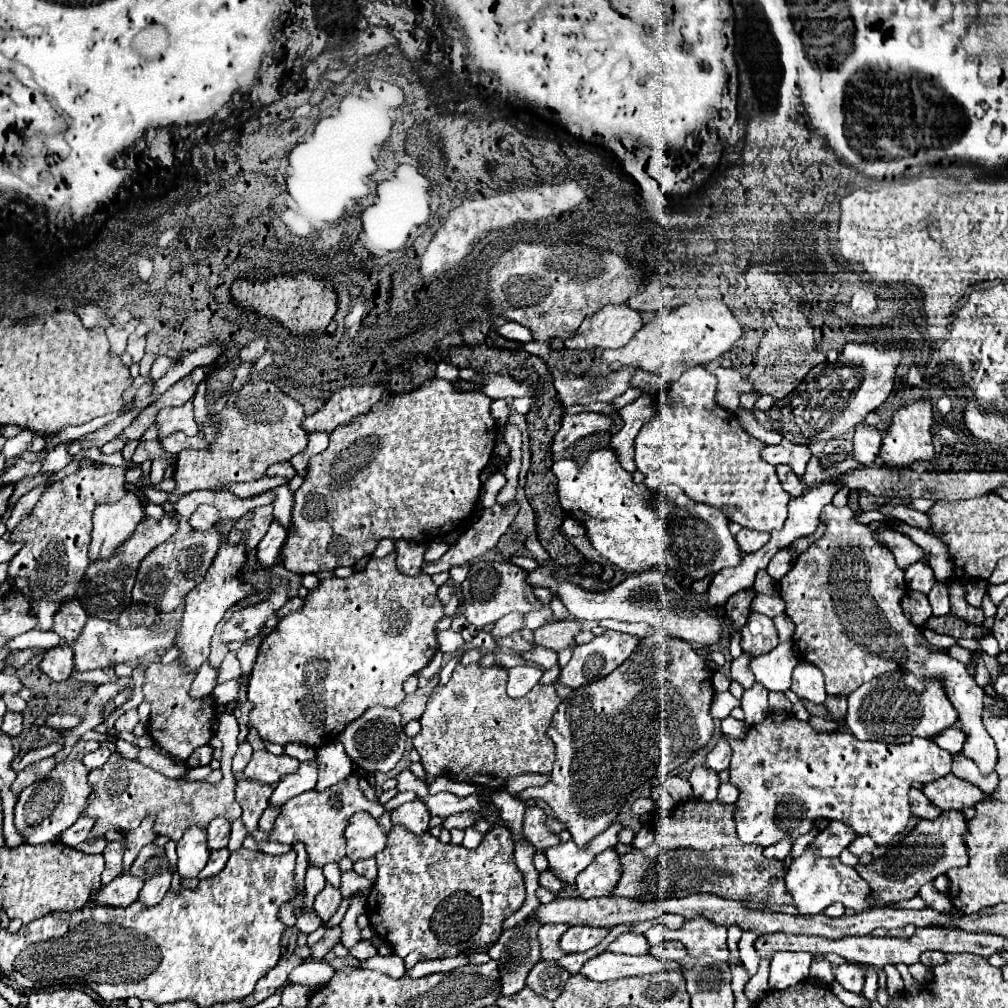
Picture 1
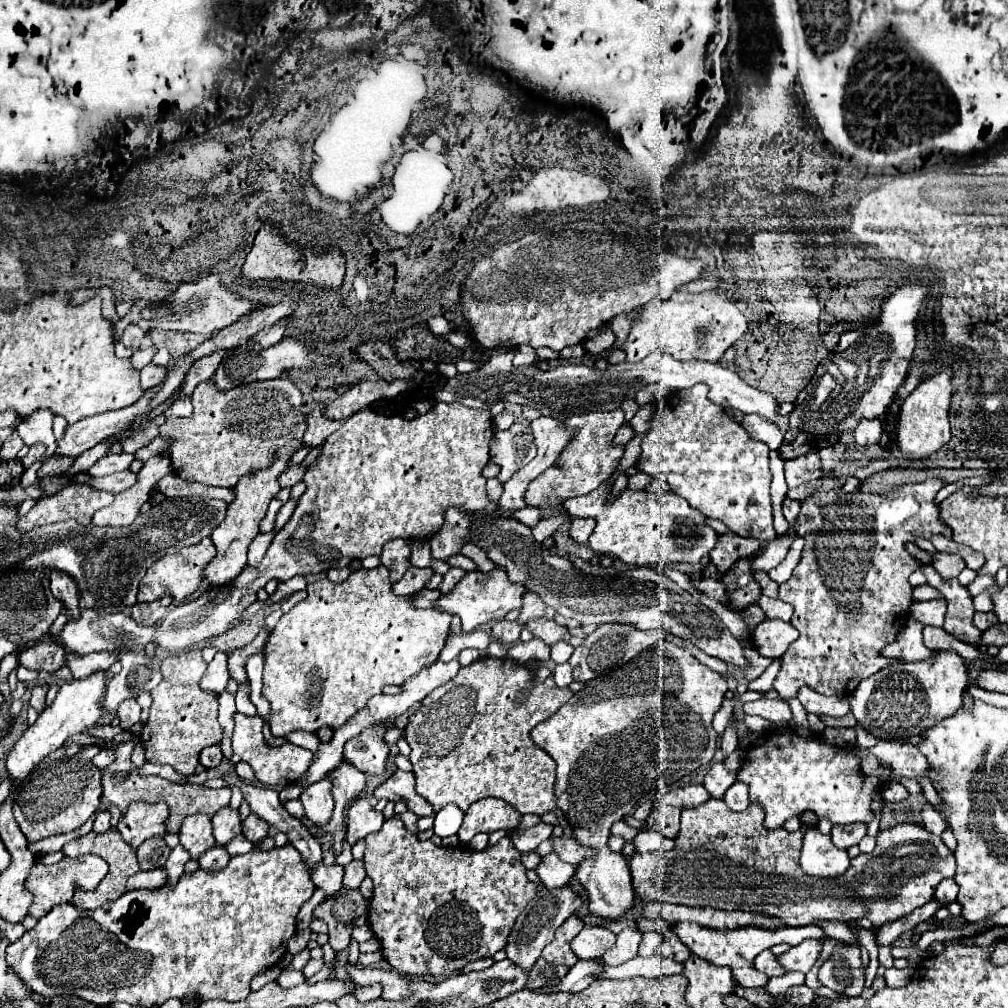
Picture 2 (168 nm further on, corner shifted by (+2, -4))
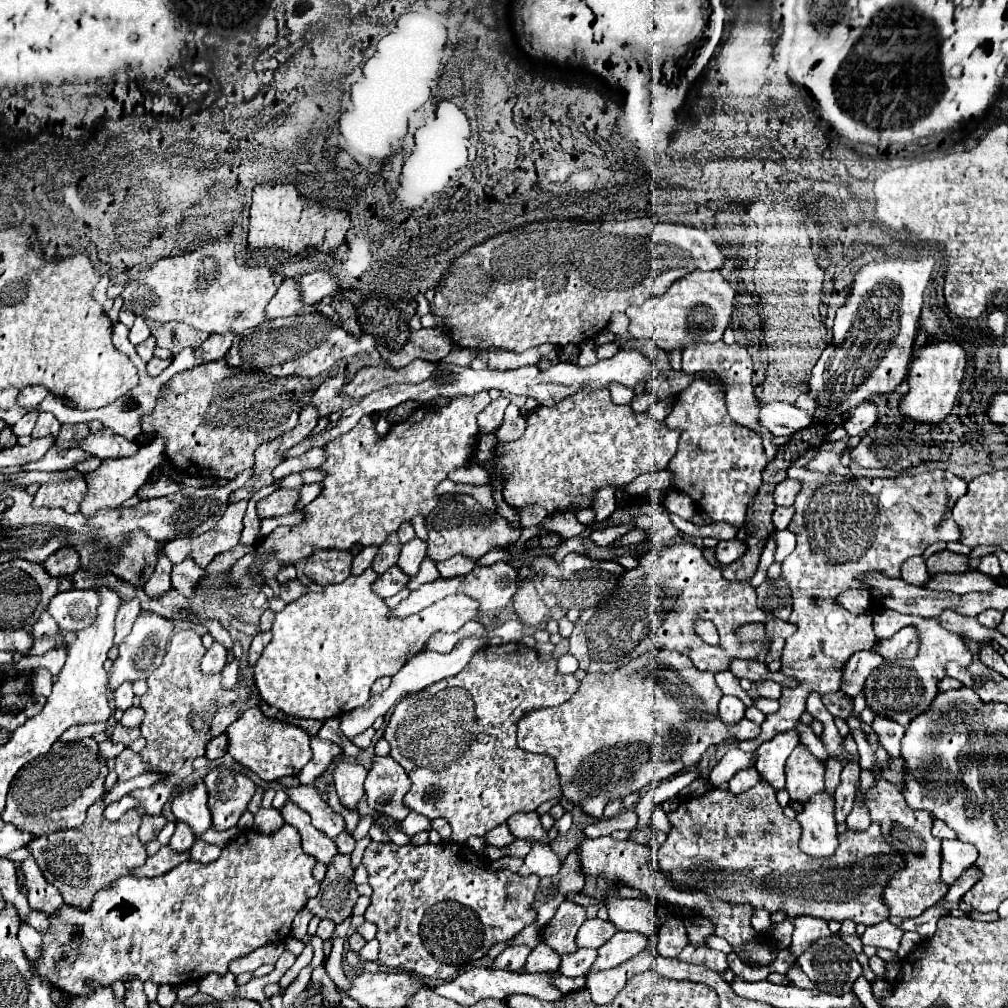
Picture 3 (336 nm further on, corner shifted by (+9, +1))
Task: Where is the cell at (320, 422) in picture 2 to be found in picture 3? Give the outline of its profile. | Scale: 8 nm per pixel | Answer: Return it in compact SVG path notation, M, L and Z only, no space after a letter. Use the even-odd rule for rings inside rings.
M334 375L328 377L312 397L312 403L318 407L320 417L328 417L330 413L342 409L342 387L346 383L344 375Z

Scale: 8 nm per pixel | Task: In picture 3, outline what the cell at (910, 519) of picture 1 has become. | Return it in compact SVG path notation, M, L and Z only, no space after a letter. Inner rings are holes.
M988 555L988 557L982 557L982 563L980 563L980 567L978 567L982 573L990 573L992 577L1000 577L1002 575L1002 569L1000 569L1000 563L998 563L998 559L994 557L994 555Z

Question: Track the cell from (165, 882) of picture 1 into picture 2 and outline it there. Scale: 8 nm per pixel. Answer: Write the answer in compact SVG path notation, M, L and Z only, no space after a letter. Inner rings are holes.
M175 846L175 848L171 850L171 854L169 854L165 866L163 866L163 870L167 872L167 882L165 882L165 886L173 888L173 886L177 884L177 880L179 880L181 874L183 874L185 862L189 862L187 850L185 850L183 846Z

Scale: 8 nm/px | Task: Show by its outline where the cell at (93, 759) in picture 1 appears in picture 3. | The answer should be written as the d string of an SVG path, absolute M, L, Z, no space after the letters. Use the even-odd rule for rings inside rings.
M106 739L104 743L100 743L100 755L102 755L104 759L118 757L124 749L126 749L126 745L124 745L124 743L112 743L110 739Z

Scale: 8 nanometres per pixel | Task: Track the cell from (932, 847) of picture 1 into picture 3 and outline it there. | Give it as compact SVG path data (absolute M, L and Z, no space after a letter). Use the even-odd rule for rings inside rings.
M760 781L750 791L742 795L734 795L726 789L712 787L700 797L690 797L680 803L680 807L668 813L670 833L668 839L658 849L658 863L662 871L666 871L674 883L688 891L708 893L712 899L726 899L734 903L752 903L754 909L786 911L790 919L798 915L812 915L826 921L844 921L852 919L854 923L876 925L888 919L888 907L882 905L882 887L886 885L888 875L896 873L900 867L874 867L872 861L884 863L900 863L896 849L882 841L882 833L878 823L872 823L868 831L856 833L846 829L838 835L838 851L830 859L810 859L810 855L802 853L798 847L800 825L796 819L788 819L782 813L782 807L776 801L774 789Z

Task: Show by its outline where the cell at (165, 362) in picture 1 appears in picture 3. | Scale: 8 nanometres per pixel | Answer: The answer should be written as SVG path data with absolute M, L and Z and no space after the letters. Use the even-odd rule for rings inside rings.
M148 337L144 343L136 345L136 353L138 353L144 361L150 361L150 359L152 359L152 353L154 353L154 347L156 347L156 339L154 339L154 337Z

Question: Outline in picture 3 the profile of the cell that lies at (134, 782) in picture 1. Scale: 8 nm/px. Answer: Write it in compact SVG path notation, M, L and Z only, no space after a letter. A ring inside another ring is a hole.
M116 725L114 733L112 733L112 741L114 743L124 743L124 745L130 745L134 739L140 737L140 729L134 727L134 729L128 729L128 727L122 727L122 725Z

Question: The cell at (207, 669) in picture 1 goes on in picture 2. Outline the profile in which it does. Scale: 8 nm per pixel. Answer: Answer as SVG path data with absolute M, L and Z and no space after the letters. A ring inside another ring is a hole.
M217 652L215 658L209 662L201 682L199 682L199 688L205 690L205 692L217 692L221 694L227 686L227 680L229 680L229 670L227 670L227 654L225 652Z

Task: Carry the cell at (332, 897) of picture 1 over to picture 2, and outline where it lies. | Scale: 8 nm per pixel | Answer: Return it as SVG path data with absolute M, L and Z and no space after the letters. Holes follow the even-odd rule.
M319 864L315 870L313 870L313 876L311 876L313 884L317 888L321 888L325 892L325 900L329 900L329 896L335 896L343 884L343 866L325 866L325 864Z

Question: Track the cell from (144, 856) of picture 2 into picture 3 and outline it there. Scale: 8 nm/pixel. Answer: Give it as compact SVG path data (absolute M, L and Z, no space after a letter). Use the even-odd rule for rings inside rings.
M142 815L142 825L140 825L140 841L148 843L156 839L160 829L166 825L164 815Z

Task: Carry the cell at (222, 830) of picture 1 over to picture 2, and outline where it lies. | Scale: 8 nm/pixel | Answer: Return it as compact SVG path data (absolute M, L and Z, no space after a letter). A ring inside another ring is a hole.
M223 808L213 816L213 836L219 846L225 846L229 840L241 834L241 822L239 812L231 808Z

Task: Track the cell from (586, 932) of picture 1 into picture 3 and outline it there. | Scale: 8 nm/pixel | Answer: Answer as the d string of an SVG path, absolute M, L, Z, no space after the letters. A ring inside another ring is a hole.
M586 919L584 925L578 931L576 943L578 947L592 947L592 949L600 949L618 929L614 927L614 923L610 921L602 921L602 919Z

